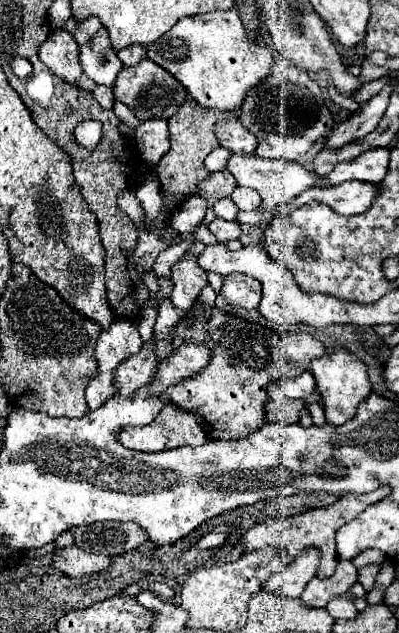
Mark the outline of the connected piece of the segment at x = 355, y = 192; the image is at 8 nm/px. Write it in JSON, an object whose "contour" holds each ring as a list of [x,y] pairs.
{"contour":[[[354,182],[338,184],[330,188],[310,188],[304,190],[298,198],[294,198],[294,202],[286,206],[286,210],[292,212],[296,206],[304,206],[316,200],[330,206],[336,214],[354,216],[370,208],[370,204],[374,202],[374,188],[378,188],[378,184],[354,184]]]}

